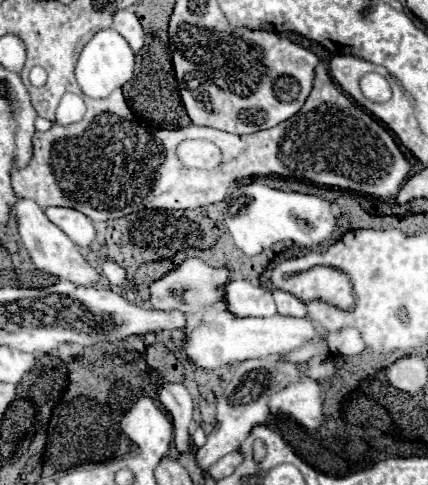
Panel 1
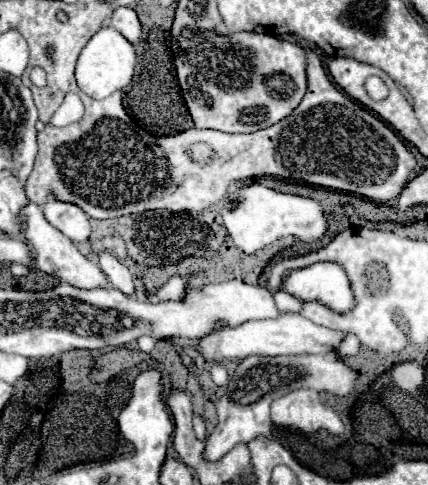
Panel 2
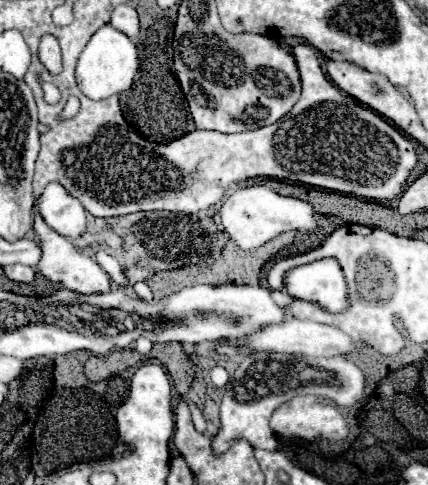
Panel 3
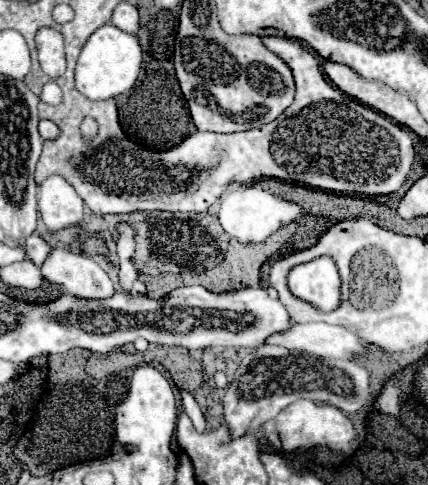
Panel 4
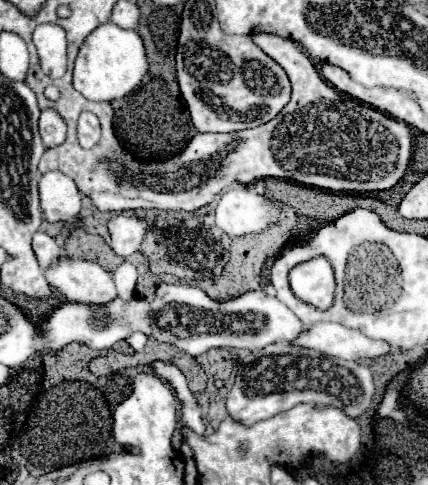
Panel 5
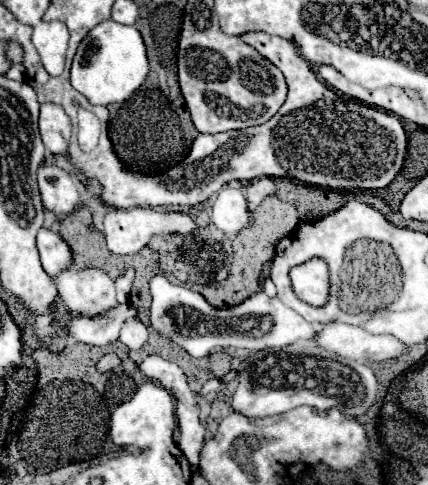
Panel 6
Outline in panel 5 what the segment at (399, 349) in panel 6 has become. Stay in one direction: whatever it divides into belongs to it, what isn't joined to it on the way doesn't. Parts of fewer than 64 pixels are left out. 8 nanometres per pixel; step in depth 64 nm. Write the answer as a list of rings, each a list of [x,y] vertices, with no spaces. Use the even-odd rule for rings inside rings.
[[[322,320],[322,322],[304,325],[306,330],[300,332],[292,344],[316,352],[324,352],[326,356],[332,358],[364,360],[364,358],[376,358],[392,352],[392,348],[386,342],[366,338],[360,330],[346,328],[338,322]]]

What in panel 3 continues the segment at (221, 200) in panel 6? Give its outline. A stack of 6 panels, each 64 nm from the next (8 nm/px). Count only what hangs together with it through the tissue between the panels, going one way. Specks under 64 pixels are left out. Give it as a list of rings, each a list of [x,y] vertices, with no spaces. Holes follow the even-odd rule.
[[[260,184],[252,188],[240,188],[238,192],[234,192],[228,200],[224,200],[220,208],[220,216],[222,216],[222,224],[226,232],[242,250],[254,250],[282,232],[296,230],[302,234],[314,234],[318,230],[316,210],[312,208],[312,204],[292,198],[292,196],[276,194],[274,190],[260,186]],[[272,222],[274,222],[274,234],[264,234],[264,230],[268,230]]]

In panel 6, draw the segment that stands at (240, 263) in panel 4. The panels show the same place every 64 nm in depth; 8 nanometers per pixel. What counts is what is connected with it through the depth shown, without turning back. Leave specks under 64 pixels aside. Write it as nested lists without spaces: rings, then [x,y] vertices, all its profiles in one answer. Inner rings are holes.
[[[268,196],[266,200],[262,200],[262,204],[256,208],[256,220],[250,228],[242,230],[234,242],[232,242],[232,250],[234,250],[234,260],[232,260],[232,272],[228,274],[226,282],[222,282],[220,288],[210,288],[204,286],[202,294],[206,294],[208,302],[216,308],[228,308],[234,304],[240,304],[244,298],[248,298],[250,294],[260,290],[260,272],[262,266],[274,258],[276,252],[276,244],[292,234],[298,226],[298,214],[296,208],[292,208],[292,204],[280,202],[276,196]]]

